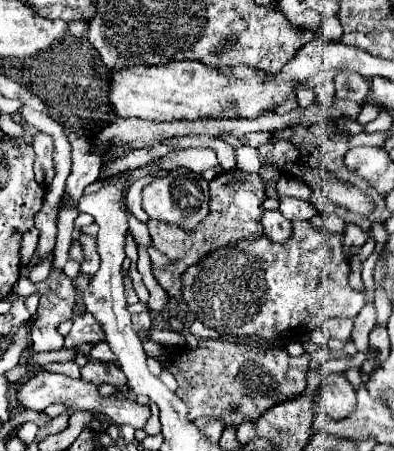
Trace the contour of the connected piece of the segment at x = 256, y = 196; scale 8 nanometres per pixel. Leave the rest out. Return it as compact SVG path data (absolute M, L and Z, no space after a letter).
M232 169L232 171L220 173L216 179L210 181L210 213L192 231L186 231L174 223L164 223L164 221L156 221L156 219L146 221L154 247L170 259L170 267L152 269L152 273L154 273L156 281L162 285L162 289L178 301L180 313L184 315L184 319L188 323L196 321L196 317L188 309L186 301L182 299L182 273L188 267L200 263L206 255L210 255L218 247L224 247L228 243L236 243L240 239L252 241L252 239L262 237L264 229L260 225L260 219L264 215L264 207L262 207L264 199L266 199L264 183L262 183L258 173L244 173L240 169Z

